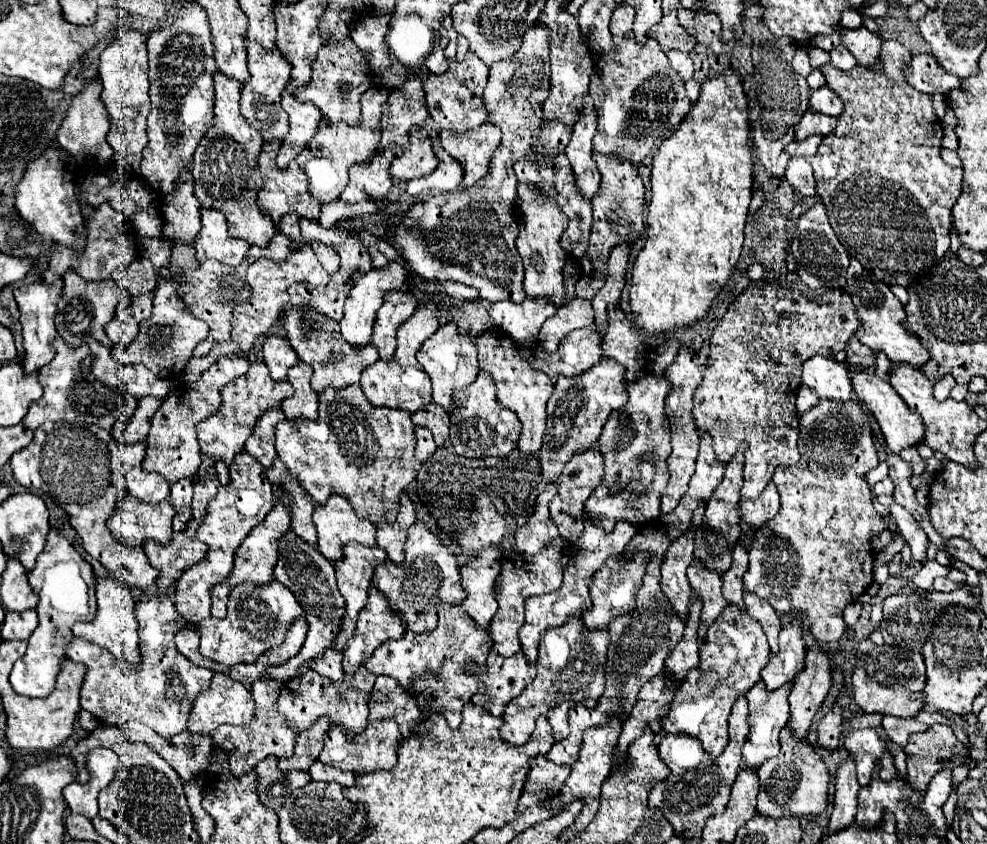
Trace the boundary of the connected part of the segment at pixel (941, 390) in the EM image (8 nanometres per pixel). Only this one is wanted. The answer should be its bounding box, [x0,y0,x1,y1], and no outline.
[934,375,956,401]

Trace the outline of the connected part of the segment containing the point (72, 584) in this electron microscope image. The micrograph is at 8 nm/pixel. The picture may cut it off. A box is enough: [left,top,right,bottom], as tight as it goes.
[10,529,90,697]

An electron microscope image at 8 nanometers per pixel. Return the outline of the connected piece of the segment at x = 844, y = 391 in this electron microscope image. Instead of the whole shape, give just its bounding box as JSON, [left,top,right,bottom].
[802,357,852,403]

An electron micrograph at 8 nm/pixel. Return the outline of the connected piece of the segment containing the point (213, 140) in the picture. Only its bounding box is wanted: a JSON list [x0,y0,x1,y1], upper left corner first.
[192,71,276,247]

